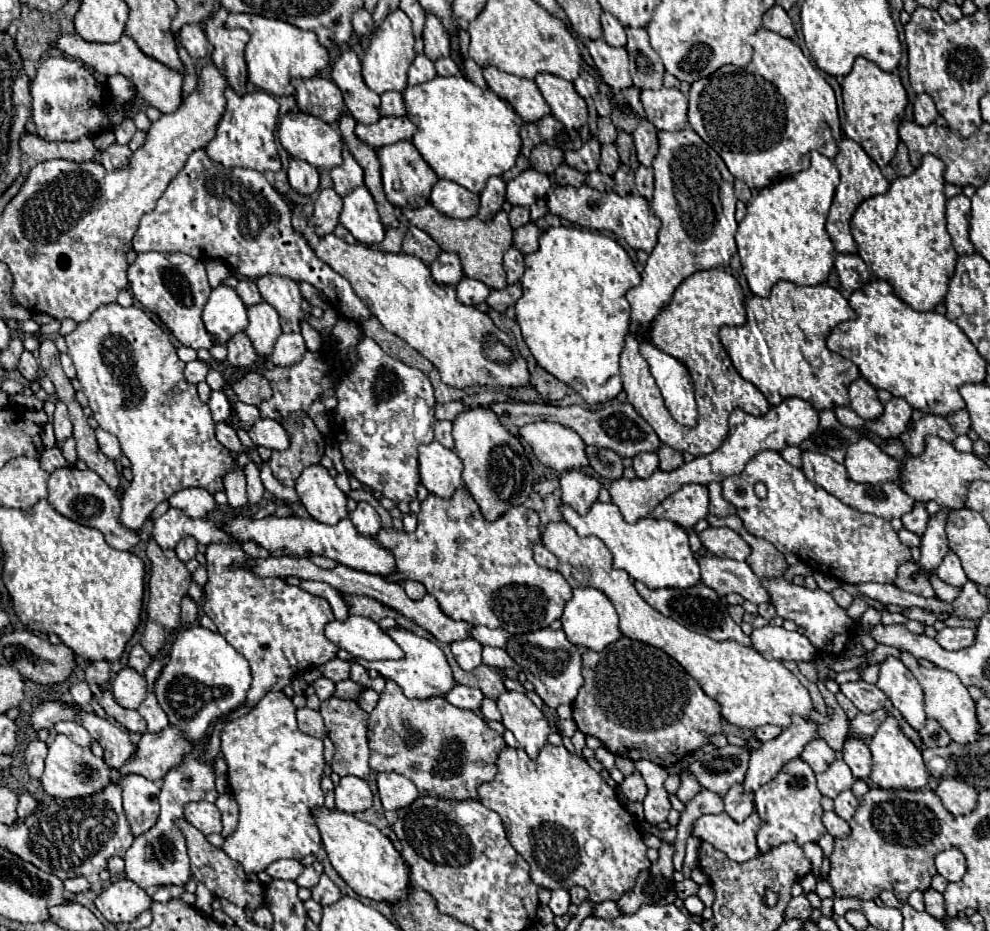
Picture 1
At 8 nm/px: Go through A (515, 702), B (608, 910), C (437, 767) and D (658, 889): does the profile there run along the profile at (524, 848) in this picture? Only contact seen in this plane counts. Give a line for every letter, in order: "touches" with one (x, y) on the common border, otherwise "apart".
A: touches (529, 756)
B: touches (606, 900)
C: touches (494, 775)
D: touches (628, 890)

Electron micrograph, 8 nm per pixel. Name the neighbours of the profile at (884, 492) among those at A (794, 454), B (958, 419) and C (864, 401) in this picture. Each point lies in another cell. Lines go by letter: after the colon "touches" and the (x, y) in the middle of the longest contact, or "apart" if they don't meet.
A: touches (801, 458)
B: apart
C: apart

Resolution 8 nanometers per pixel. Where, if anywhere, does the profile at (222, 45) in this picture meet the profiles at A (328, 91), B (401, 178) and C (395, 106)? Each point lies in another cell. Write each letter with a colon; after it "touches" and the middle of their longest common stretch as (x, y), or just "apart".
A: apart
B: apart
C: apart

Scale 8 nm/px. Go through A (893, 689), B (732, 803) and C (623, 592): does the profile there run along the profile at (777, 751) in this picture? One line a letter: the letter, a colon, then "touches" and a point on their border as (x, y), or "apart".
A: apart
B: touches (744, 791)
C: touches (797, 715)

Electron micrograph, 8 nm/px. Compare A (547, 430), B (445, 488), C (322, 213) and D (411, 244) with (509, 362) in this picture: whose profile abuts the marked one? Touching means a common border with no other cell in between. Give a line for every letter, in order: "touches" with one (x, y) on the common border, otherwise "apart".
A: apart
B: apart
C: touches (314, 229)
D: touches (415, 256)

